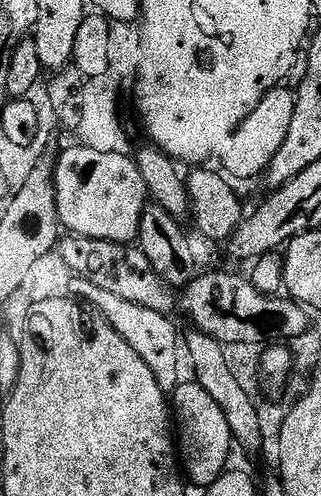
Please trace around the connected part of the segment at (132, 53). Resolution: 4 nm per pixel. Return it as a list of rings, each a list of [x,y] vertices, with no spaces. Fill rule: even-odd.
[[[109,20],[110,25],[110,66],[101,77],[94,77],[83,82],[80,98],[80,121],[76,128],[79,142],[99,152],[112,152],[119,155],[127,154],[129,149],[126,133],[118,113],[118,95],[124,82],[133,80],[141,59],[144,59],[144,42],[139,30],[128,22]]]

